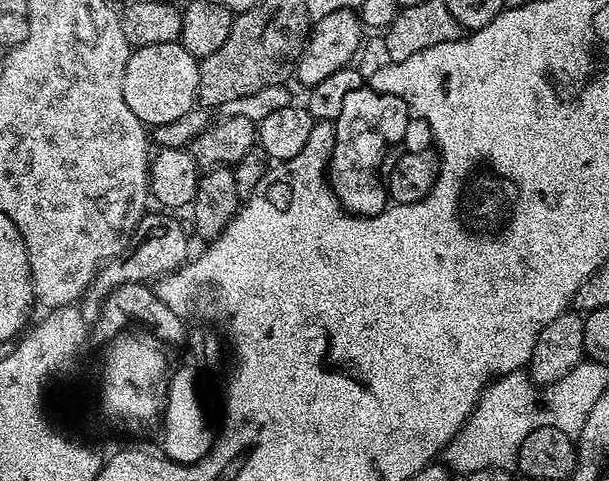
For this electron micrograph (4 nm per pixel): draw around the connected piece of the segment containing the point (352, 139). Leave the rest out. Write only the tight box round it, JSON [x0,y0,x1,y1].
[326,84,412,216]

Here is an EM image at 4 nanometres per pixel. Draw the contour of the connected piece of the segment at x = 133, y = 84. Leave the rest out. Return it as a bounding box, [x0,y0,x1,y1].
[122,42,200,126]

